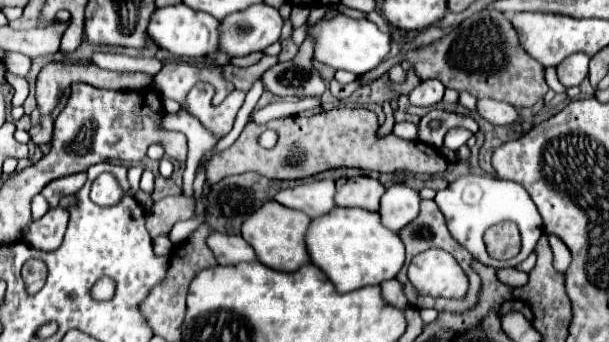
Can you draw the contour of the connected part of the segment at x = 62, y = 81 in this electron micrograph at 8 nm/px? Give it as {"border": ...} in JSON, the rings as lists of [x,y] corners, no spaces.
{"border":[[[52,63],[52,65],[46,65],[40,75],[38,75],[38,81],[36,81],[36,103],[38,103],[38,109],[42,115],[50,115],[64,89],[70,87],[72,83],[87,83],[94,87],[104,88],[104,89],[142,89],[146,85],[150,85],[152,77],[150,75],[144,75],[144,73],[128,73],[128,75],[114,75],[112,71],[104,71],[96,65],[64,65],[64,63]]]}

